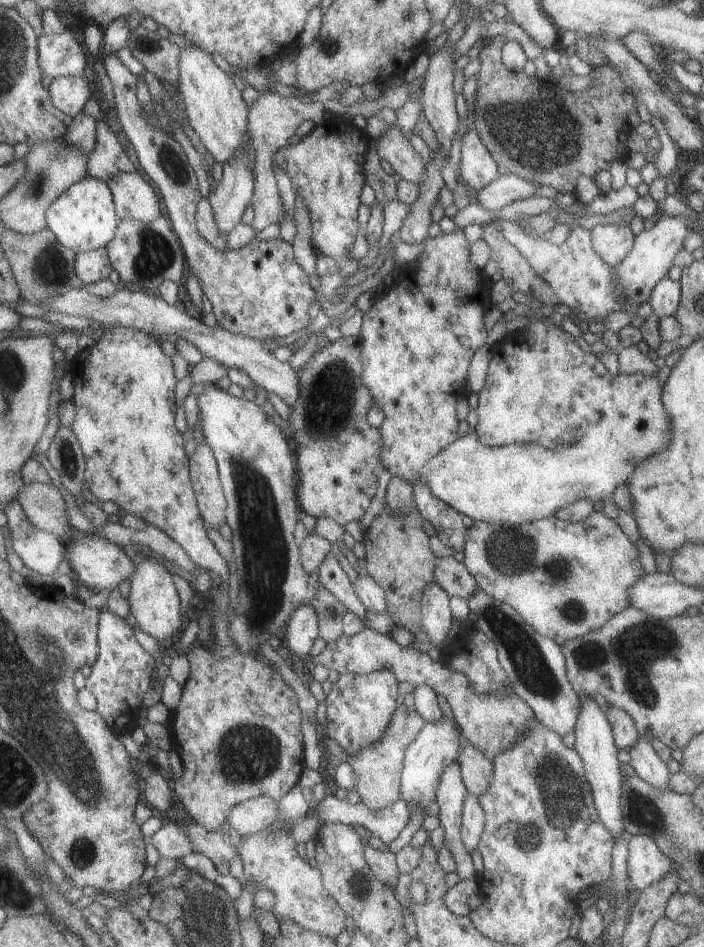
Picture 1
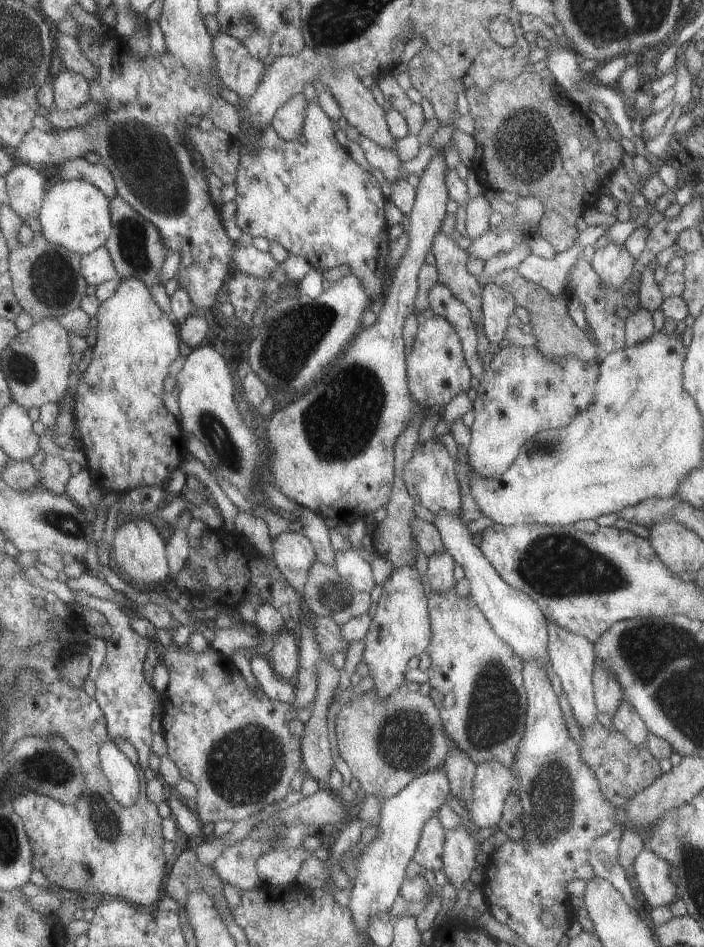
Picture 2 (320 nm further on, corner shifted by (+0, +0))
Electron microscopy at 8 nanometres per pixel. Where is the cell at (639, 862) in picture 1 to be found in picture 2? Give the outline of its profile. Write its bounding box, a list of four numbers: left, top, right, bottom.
[632,848,679,908]

